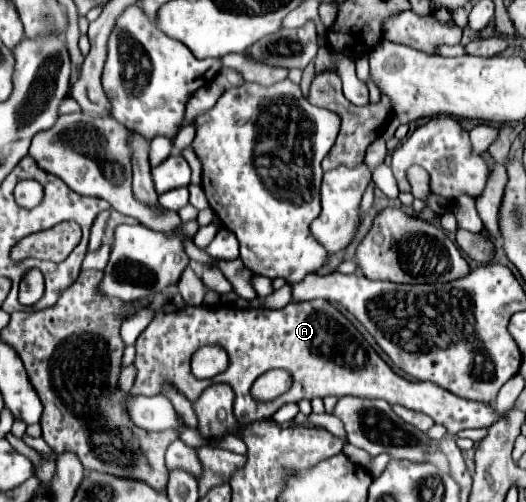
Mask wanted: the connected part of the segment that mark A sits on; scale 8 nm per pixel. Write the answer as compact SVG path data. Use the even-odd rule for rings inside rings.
M321 298L309 302L289 302L281 310L269 308L233 308L225 304L179 308L177 312L157 312L149 326L135 342L137 356L133 366L137 370L131 394L161 394L165 384L175 386L187 400L195 402L201 392L217 382L229 384L235 392L233 414L237 422L269 420L283 404L299 402L301 398L325 396L357 396L383 398L391 406L401 404L409 410L431 416L443 424L447 432L457 434L465 428L487 428L501 416L495 414L493 404L473 402L445 392L431 382L411 382L397 376L385 360L367 344L363 334L345 318L331 302ZM205 344L219 344L231 358L231 368L209 380L199 380L191 372L191 356ZM271 368L285 368L293 376L293 386L277 396L273 402L259 402L251 396L253 382Z

